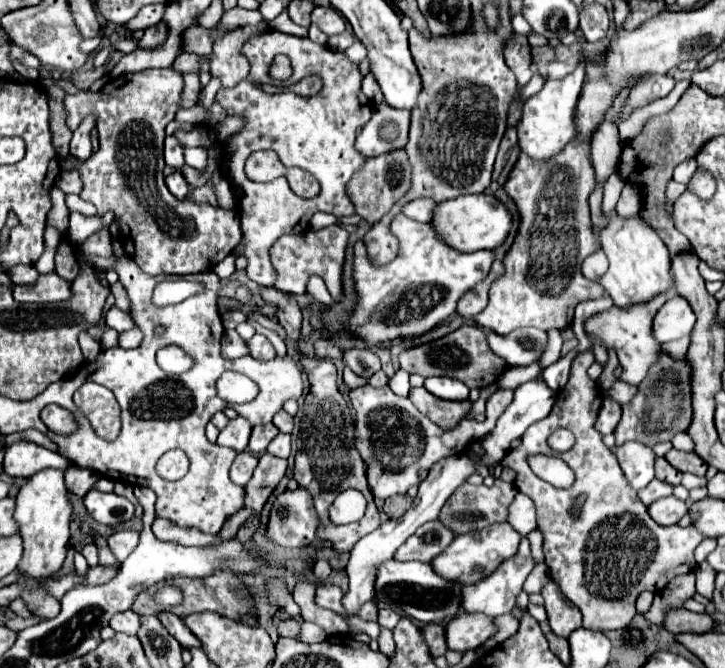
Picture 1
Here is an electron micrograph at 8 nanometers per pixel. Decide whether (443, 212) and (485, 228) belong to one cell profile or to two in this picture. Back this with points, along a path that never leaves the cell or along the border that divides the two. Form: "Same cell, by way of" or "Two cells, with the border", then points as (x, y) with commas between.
Same cell, by way of (464, 224)

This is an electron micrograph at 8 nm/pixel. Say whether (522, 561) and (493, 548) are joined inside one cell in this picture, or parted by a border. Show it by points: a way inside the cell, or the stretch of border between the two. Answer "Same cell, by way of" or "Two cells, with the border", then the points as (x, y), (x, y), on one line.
Two cells, with the border (461, 586), (479, 583), (482, 579), (494, 573), (504, 561), (514, 557), (518, 552), (521, 536)

